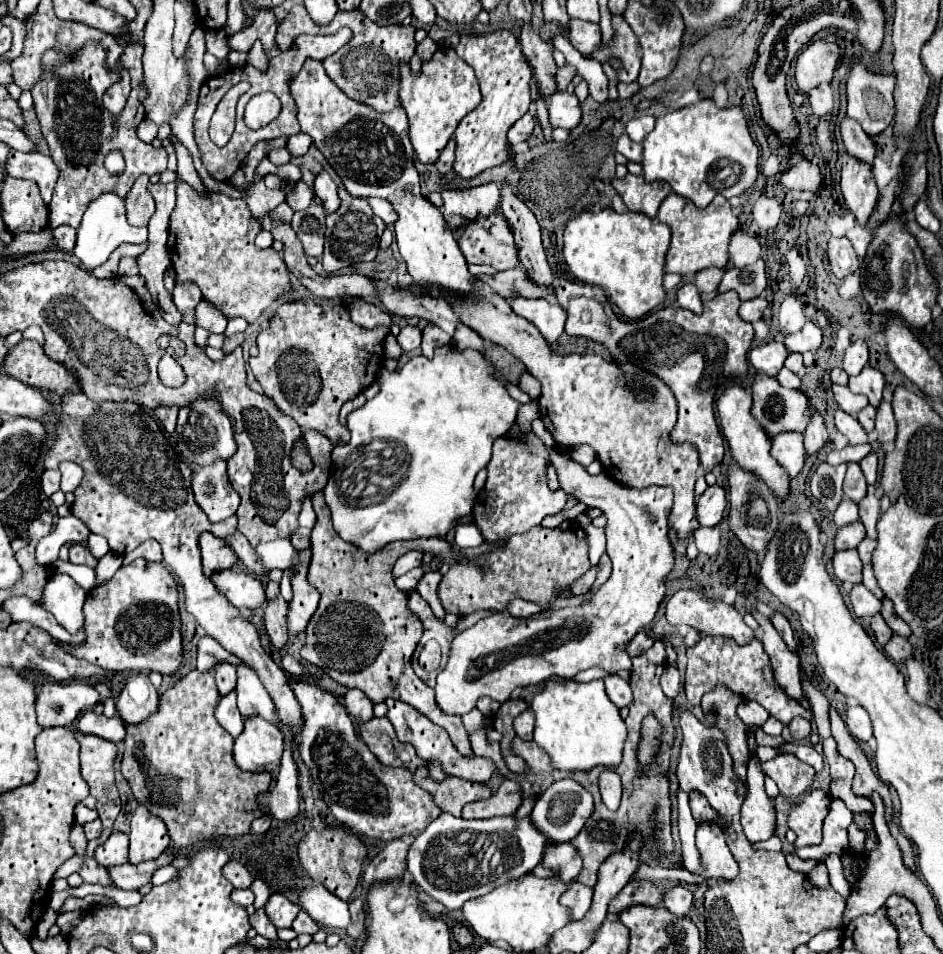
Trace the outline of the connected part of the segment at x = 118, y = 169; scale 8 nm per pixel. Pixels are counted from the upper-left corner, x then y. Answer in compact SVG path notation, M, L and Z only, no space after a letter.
M110 150L108 156L104 158L104 168L112 174L112 176L120 176L124 172L124 158L120 154L120 150Z

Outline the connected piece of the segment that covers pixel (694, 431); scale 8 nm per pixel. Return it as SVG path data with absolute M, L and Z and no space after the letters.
M560 278L552 286L552 290L554 290L558 304L568 312L566 332L570 336L586 336L586 338L598 340L600 344L604 344L610 350L610 354L616 362L620 362L620 364L636 362L636 366L642 366L644 370L650 370L652 374L660 376L672 388L672 392L678 400L678 422L672 430L672 440L674 442L692 442L698 448L700 462L702 462L706 472L710 472L714 466L718 466L724 457L724 442L716 424L714 408L712 408L714 394L716 394L716 382L718 382L718 378L746 376L746 372L748 372L748 362L746 362L748 358L746 356L748 356L748 350L750 350L752 340L754 340L752 324L744 322L738 316L740 298L736 298L736 294L732 294L732 292L724 292L724 294L716 294L708 302L702 302L702 306L704 306L702 314L694 314L688 310L668 306L668 308L658 308L658 310L650 312L642 320L622 322L614 314L606 292L598 286L578 284L578 282Z

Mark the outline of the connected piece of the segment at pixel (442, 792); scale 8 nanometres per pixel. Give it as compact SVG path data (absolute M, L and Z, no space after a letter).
M448 776L438 784L422 784L428 794L432 794L440 812L448 812L452 816L460 816L462 806L476 800L486 800L492 796L488 782L472 782Z

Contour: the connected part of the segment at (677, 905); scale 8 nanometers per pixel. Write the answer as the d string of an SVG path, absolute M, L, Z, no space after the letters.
M672 886L670 890L664 892L662 898L662 906L668 908L672 914L680 914L680 916L688 916L688 910L692 908L692 892L684 886Z

